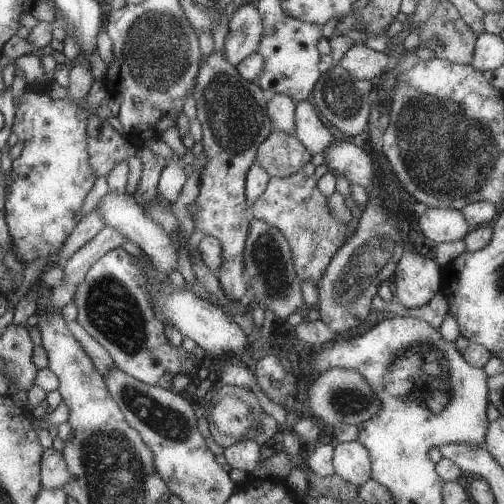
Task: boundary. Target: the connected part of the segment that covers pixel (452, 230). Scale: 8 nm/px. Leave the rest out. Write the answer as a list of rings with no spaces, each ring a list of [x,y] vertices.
[[[419,208],[418,226],[436,244],[464,239],[472,230],[461,211],[455,209]]]

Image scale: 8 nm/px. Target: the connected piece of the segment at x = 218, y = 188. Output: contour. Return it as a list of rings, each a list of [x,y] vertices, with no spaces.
[[[223,50],[211,52],[199,66],[192,96],[204,132],[204,156],[208,158],[200,178],[200,195],[196,198],[195,231],[215,237],[222,244],[222,266],[216,278],[224,296],[249,306],[253,301],[245,278],[244,252],[250,230],[250,203],[246,199],[245,179],[255,164],[260,144],[273,132],[268,116],[269,96],[256,83],[242,78],[226,60]]]

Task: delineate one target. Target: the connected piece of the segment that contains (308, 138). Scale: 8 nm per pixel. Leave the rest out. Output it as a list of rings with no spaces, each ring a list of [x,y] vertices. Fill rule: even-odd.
[[[310,102],[296,105],[296,135],[302,145],[312,154],[323,153],[333,143],[332,132],[320,120],[320,114]]]

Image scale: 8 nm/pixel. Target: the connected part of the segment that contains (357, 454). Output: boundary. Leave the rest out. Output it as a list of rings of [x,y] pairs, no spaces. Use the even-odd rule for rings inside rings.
[[[344,442],[333,453],[334,472],[343,480],[360,487],[371,480],[371,458],[360,442]]]

